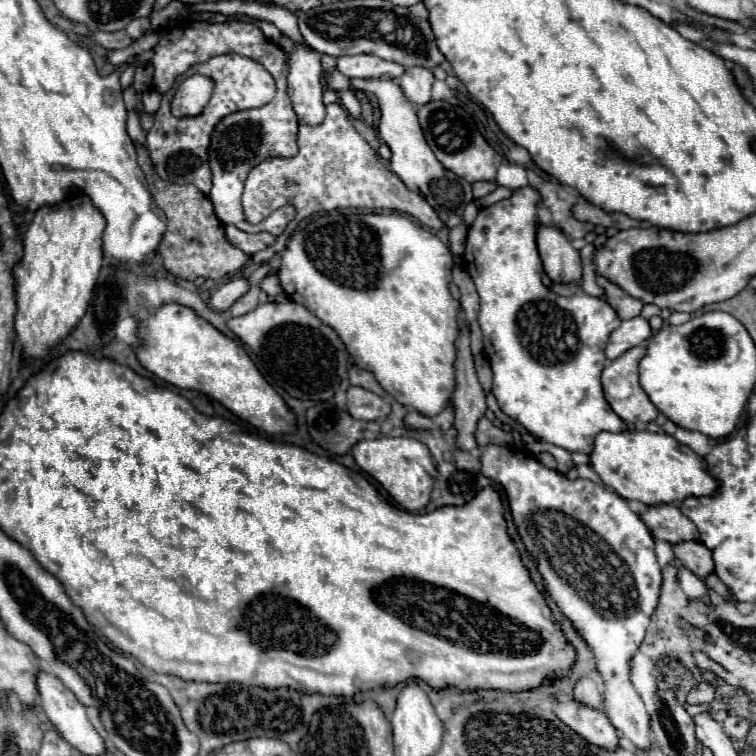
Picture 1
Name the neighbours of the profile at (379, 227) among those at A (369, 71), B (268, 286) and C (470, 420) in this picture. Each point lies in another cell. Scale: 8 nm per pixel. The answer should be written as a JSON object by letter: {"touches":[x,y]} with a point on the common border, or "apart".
{"A":"apart","B":{"touches":[280,282]},"C":{"touches":[454,365]}}

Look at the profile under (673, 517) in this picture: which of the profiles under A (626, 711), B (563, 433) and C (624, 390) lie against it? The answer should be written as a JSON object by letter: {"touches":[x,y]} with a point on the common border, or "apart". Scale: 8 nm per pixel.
{"A":{"touches":[646,526]},"B":"apart","C":"apart"}

